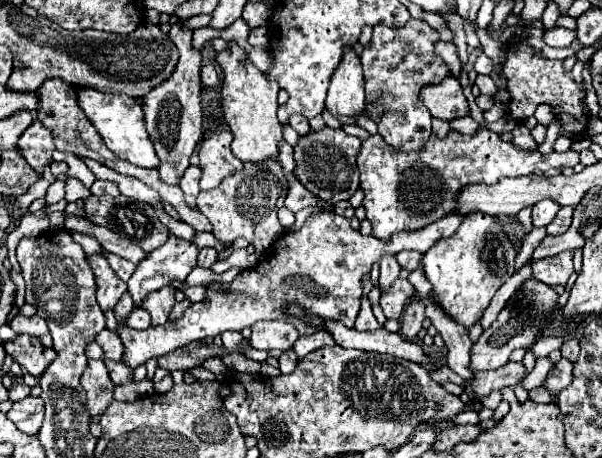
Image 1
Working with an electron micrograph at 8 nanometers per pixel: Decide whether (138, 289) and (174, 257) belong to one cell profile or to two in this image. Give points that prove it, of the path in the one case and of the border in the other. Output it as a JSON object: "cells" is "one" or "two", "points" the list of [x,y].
{"cells":"one","points":[[138,278],[162,267]]}

